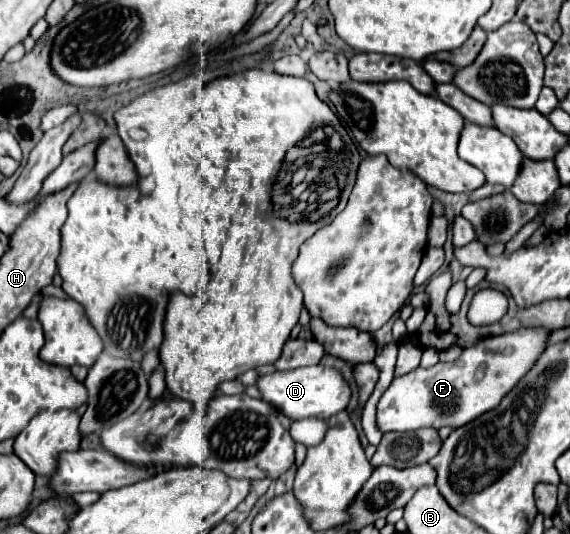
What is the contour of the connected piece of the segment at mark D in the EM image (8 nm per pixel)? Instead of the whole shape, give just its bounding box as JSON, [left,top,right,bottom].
[257,364,351,420]

